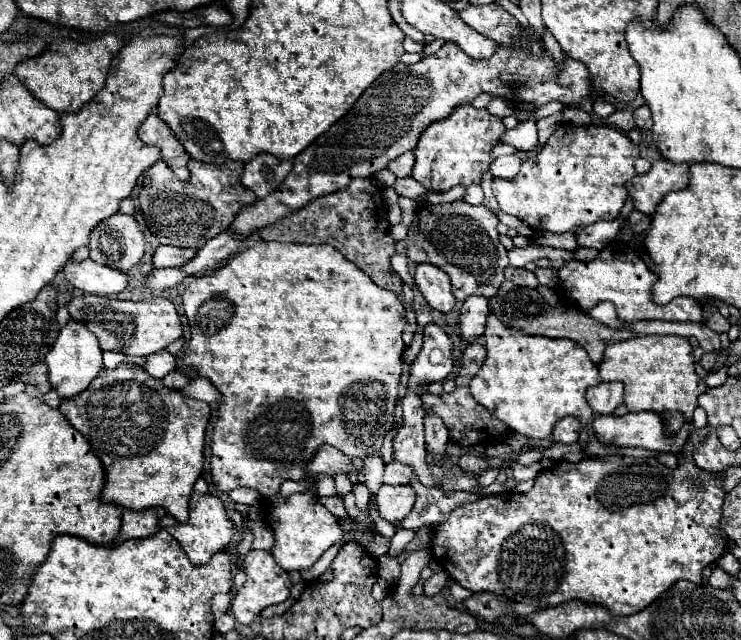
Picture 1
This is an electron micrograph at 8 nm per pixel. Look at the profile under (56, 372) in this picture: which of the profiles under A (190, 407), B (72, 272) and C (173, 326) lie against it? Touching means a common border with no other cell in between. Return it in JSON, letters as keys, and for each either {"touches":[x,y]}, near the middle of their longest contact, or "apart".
{"A":{"touches":[85,389]},"B":"apart","C":{"touches":[89,331]}}

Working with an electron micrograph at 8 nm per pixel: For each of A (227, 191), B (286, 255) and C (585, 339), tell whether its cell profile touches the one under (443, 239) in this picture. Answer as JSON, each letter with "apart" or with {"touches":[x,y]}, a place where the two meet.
{"A":"apart","B":"apart","C":{"touches":[498,290]}}

